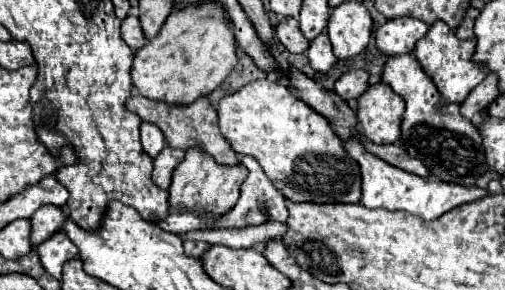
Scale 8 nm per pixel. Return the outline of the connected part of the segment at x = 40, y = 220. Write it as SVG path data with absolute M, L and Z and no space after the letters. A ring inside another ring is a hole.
M42 206L42 210L32 214L32 222L34 222L34 230L32 230L32 242L34 246L38 242L44 242L46 238L50 238L54 232L58 232L68 220L68 214L64 212L62 206Z

